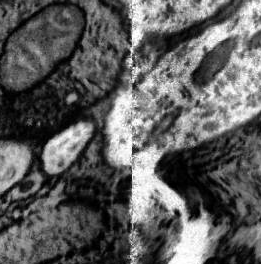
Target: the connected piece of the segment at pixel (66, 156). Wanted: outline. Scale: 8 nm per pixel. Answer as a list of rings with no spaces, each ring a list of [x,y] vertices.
[[[82,118],[52,134],[40,150],[40,168],[48,178],[62,176],[84,152],[92,140],[96,126],[92,120]]]

